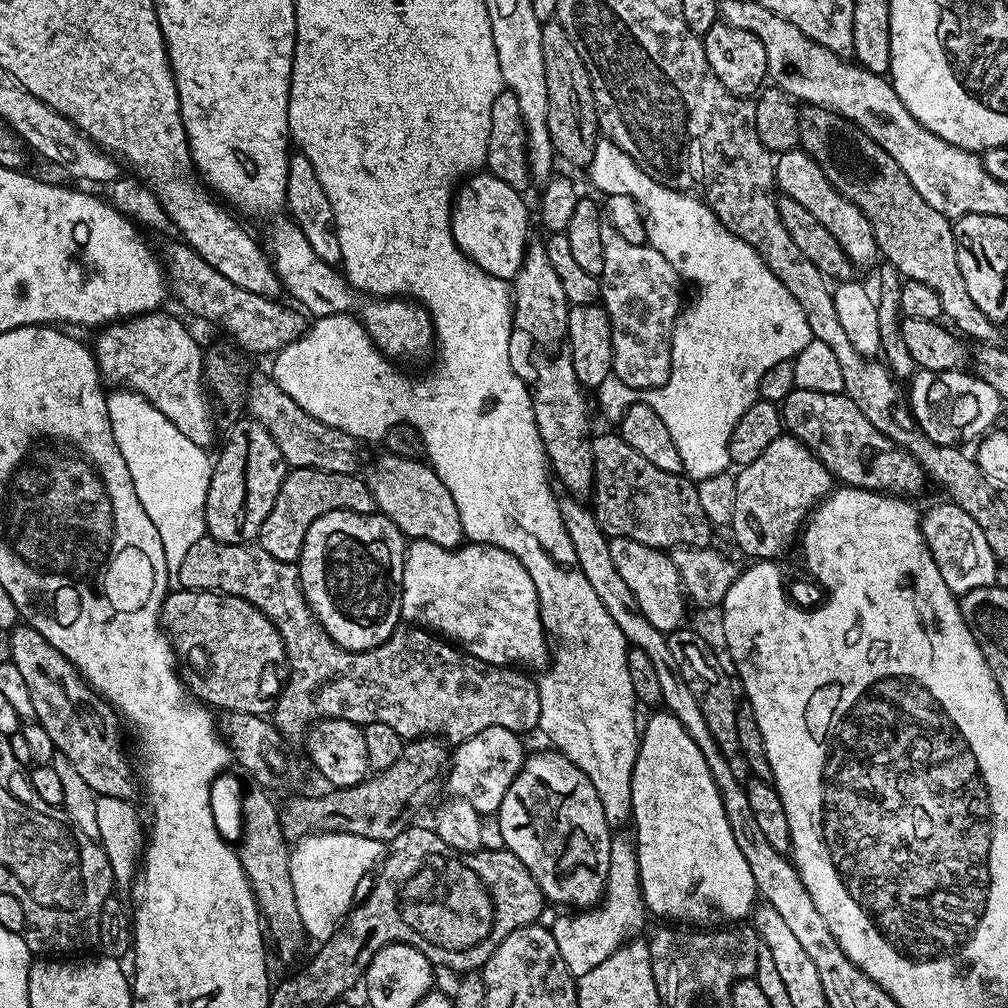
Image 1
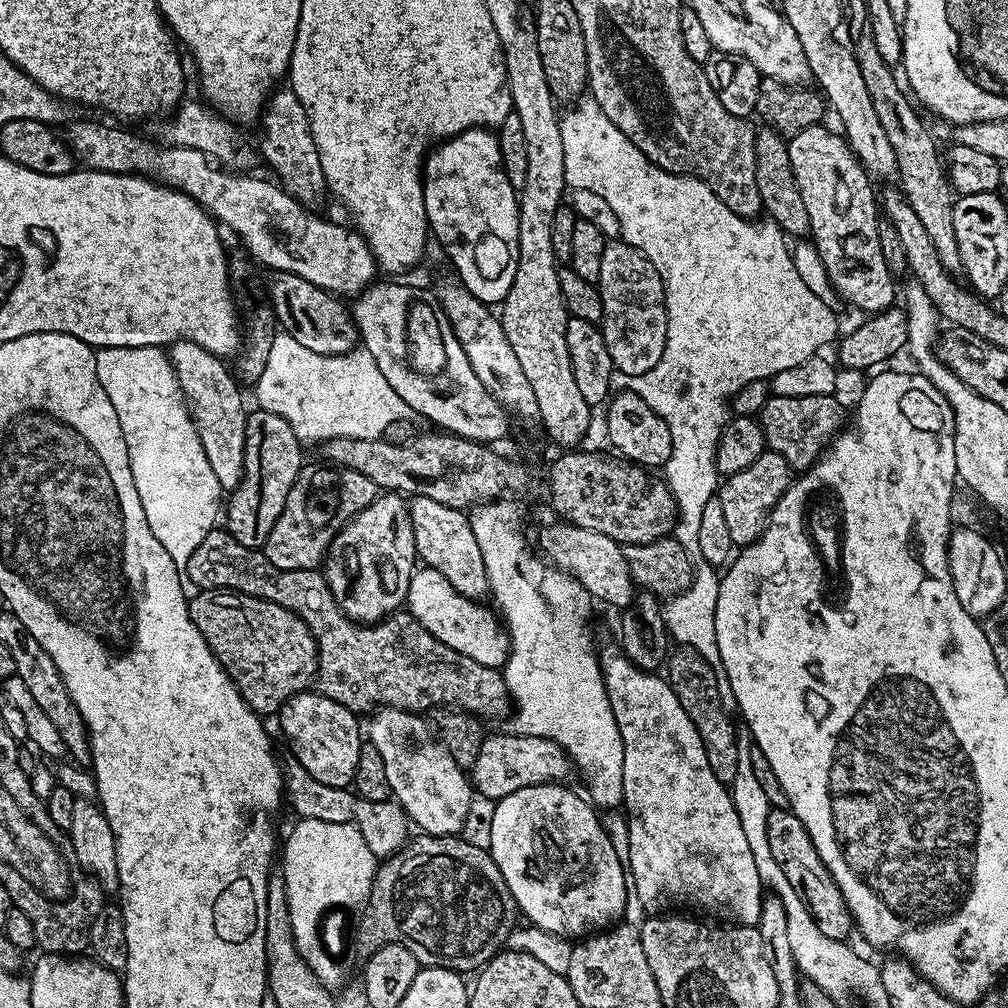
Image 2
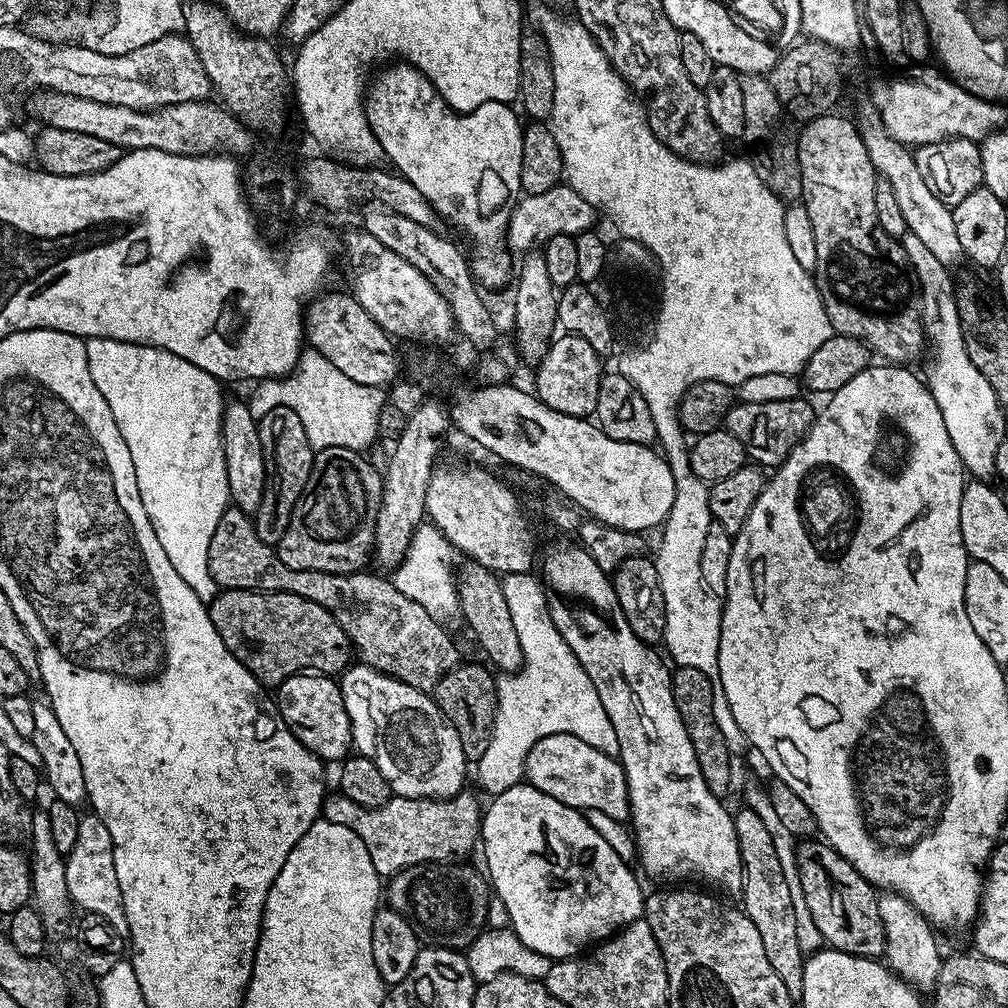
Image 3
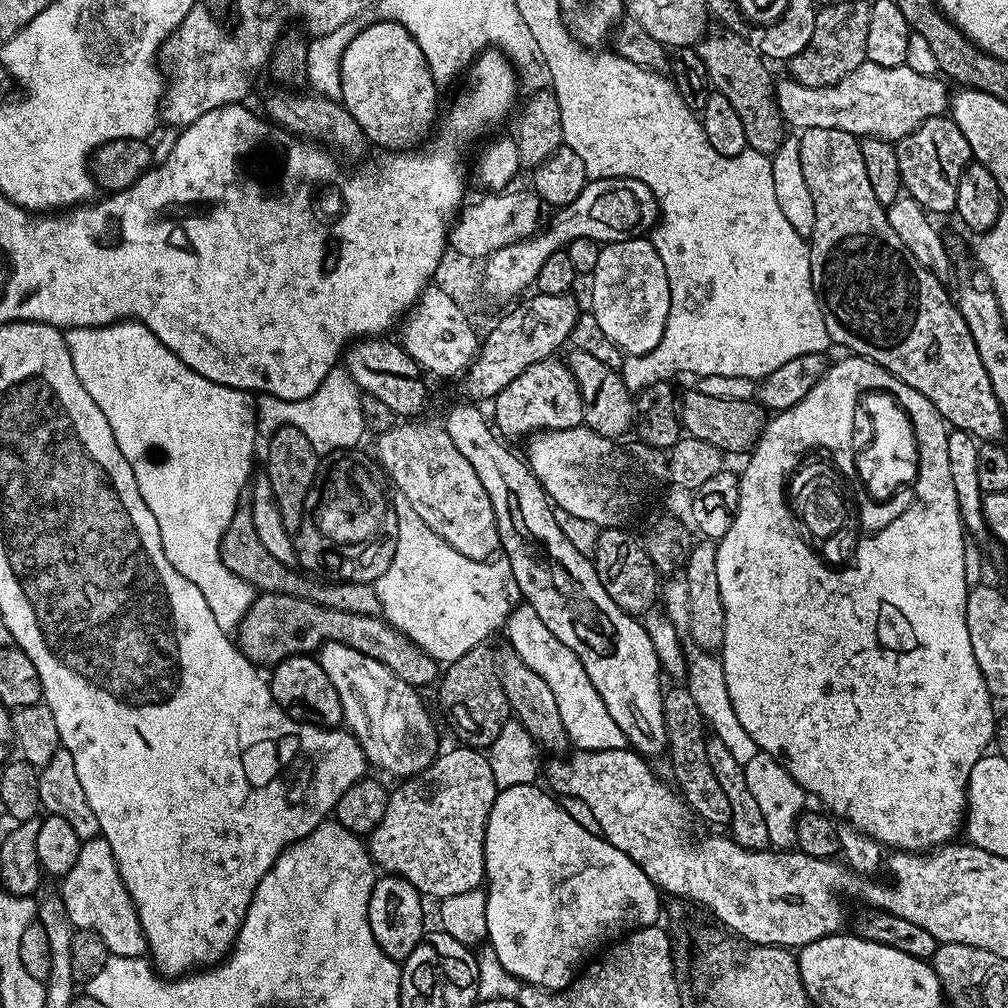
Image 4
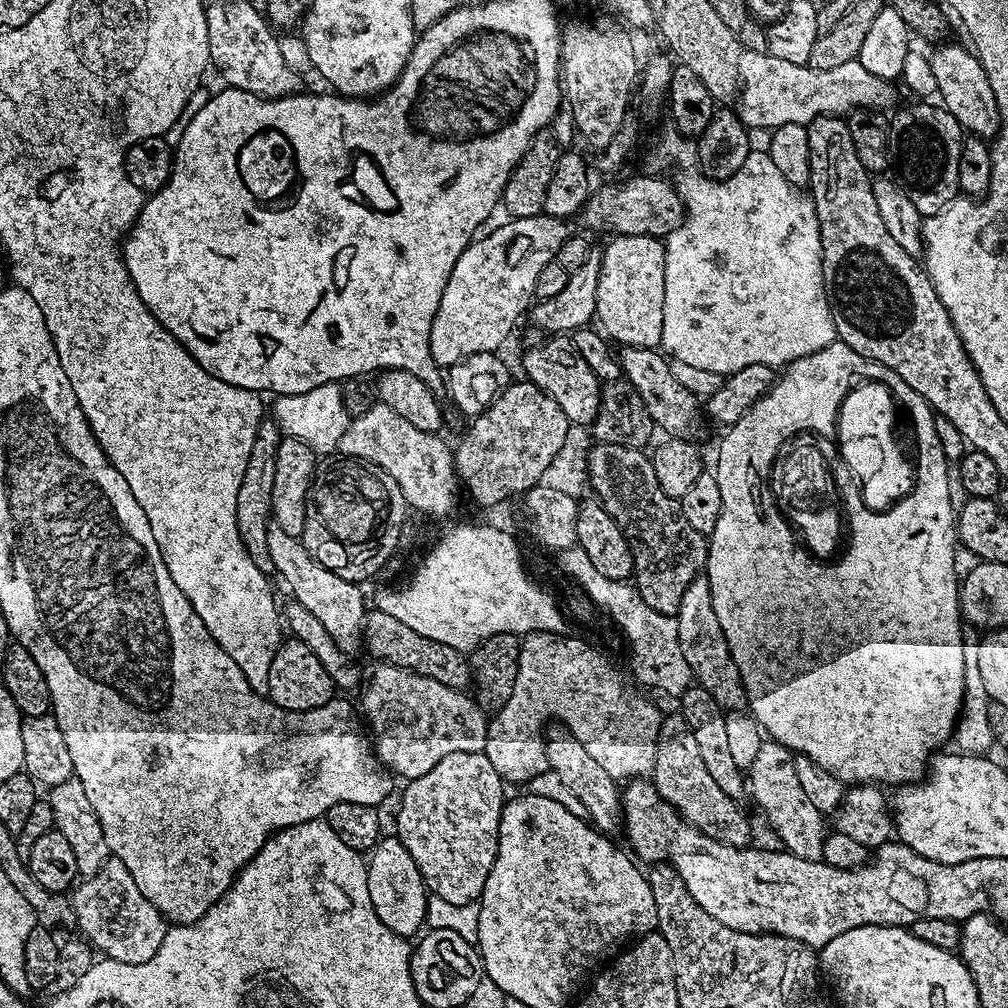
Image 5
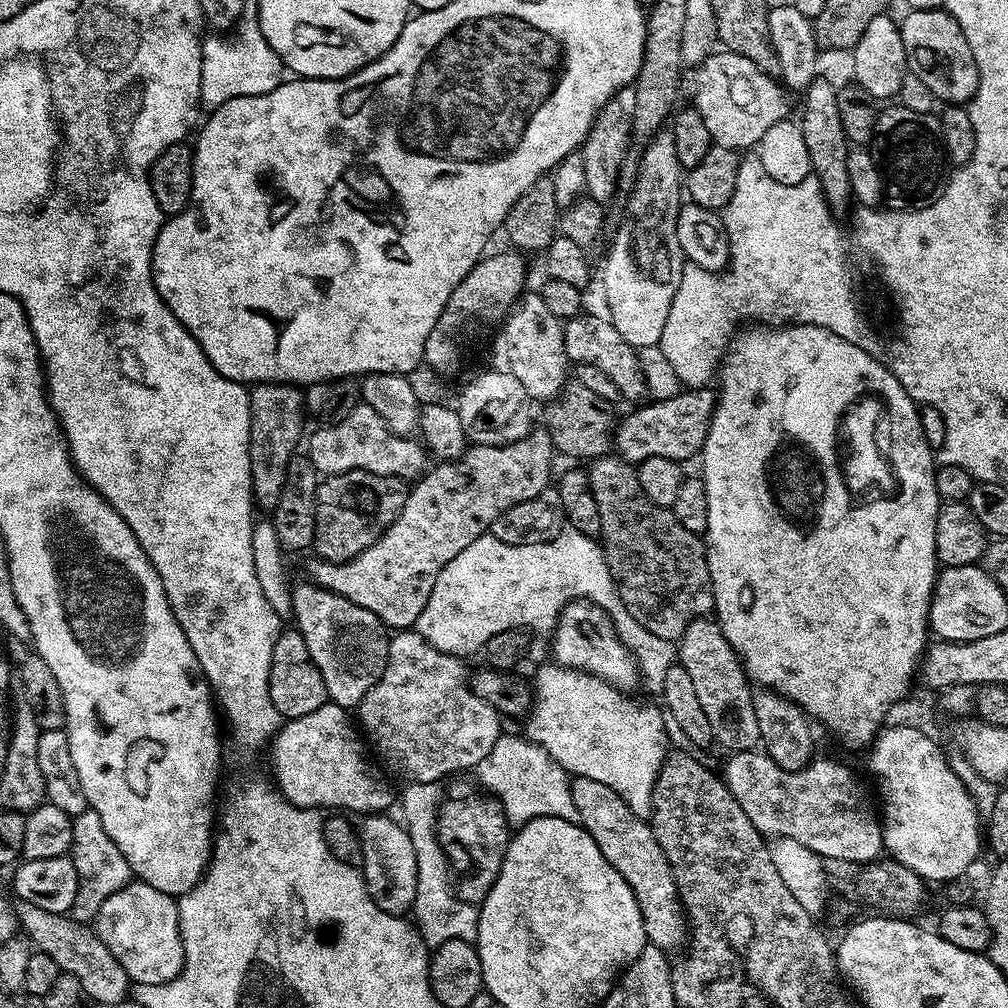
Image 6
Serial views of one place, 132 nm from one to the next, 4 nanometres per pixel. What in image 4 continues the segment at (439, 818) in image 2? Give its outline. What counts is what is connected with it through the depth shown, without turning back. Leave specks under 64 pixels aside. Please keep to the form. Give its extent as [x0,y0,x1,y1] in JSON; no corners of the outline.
[318,640,442,778]

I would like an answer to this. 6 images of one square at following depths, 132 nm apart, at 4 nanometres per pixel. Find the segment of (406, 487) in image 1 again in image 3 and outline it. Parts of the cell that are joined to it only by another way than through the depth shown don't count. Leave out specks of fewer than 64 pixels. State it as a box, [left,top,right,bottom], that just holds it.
[456,562,524,673]

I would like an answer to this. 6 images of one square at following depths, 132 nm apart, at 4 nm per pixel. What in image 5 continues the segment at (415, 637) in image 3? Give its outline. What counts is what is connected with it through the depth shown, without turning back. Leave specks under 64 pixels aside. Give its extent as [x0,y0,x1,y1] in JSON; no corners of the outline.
[236,418,282,574]

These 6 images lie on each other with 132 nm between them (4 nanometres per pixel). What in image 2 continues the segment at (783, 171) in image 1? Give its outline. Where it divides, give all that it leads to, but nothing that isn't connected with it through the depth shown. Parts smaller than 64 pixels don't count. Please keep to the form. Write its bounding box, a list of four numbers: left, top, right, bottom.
[788,123,898,314]

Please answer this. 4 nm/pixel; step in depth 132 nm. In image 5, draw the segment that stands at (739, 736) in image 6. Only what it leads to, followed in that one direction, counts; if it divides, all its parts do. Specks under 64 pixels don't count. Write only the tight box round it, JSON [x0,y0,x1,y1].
[675,575,748,713]

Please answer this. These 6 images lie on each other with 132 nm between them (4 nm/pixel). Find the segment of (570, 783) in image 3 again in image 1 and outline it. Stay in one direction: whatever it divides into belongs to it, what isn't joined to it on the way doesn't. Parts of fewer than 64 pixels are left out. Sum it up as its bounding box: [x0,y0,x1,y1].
[446,726,526,814]

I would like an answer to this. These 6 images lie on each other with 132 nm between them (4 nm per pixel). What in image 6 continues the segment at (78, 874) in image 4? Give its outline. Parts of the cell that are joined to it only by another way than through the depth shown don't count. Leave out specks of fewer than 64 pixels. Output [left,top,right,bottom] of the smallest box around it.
[94,879,184,985]

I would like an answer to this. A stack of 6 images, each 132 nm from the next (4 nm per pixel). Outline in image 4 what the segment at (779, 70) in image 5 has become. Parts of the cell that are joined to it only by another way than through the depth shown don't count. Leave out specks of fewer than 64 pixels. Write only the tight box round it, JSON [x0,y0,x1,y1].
[774,60,950,142]

